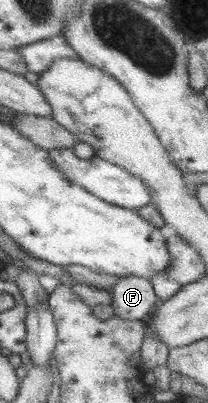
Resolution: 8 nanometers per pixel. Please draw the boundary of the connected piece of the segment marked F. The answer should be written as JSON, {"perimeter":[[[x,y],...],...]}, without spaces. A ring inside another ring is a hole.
{"perimeter":[[[123,275],[109,291],[112,314],[121,320],[143,320],[157,301],[152,284],[145,277]]]}

